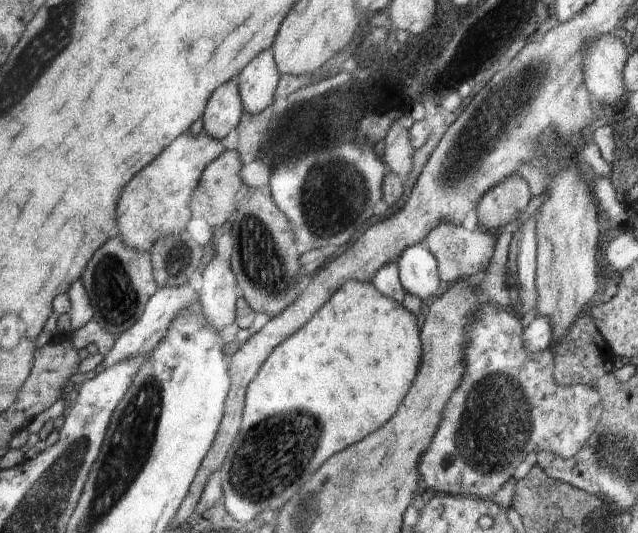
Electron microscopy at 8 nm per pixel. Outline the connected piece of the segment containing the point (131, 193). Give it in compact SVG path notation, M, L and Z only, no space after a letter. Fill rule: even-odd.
M202 130L197 138L183 136L173 146L167 146L151 164L149 168L129 182L119 198L117 204L117 226L123 242L129 248L139 251L146 256L160 239L169 235L183 233L187 222L191 220L191 196L196 192L205 168L210 162L221 156L225 149L219 139L211 138Z

